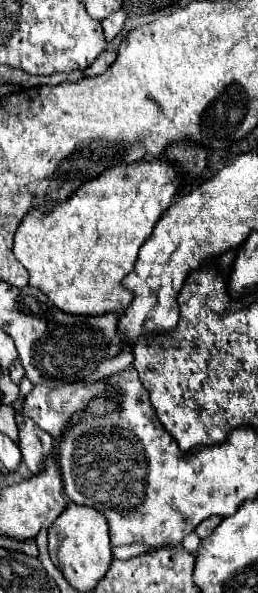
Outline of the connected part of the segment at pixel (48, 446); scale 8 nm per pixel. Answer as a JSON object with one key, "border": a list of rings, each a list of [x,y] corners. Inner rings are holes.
{"border":[[[17,413],[17,427],[19,427],[19,439],[21,439],[21,453],[23,453],[23,461],[27,463],[27,467],[31,469],[33,475],[43,471],[43,461],[45,457],[49,457],[53,453],[53,437],[49,437],[49,433],[37,429],[37,425],[33,425],[33,421],[29,421],[27,417]]]}

